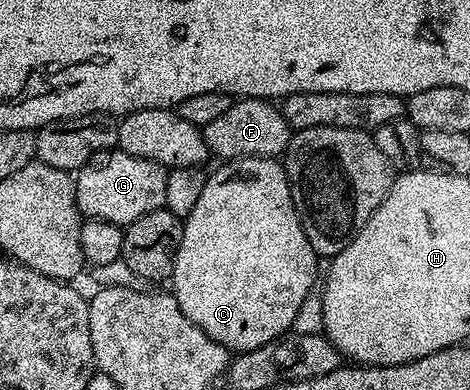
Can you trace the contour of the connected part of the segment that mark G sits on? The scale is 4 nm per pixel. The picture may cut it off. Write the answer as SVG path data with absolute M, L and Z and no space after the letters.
M123 151L109 152L104 159L101 165L93 164L91 167L85 167L74 177L76 206L80 208L85 218L109 221L127 227L142 219L142 215L150 215L150 211L164 208L168 178L168 169L165 166L159 165L157 161Z

